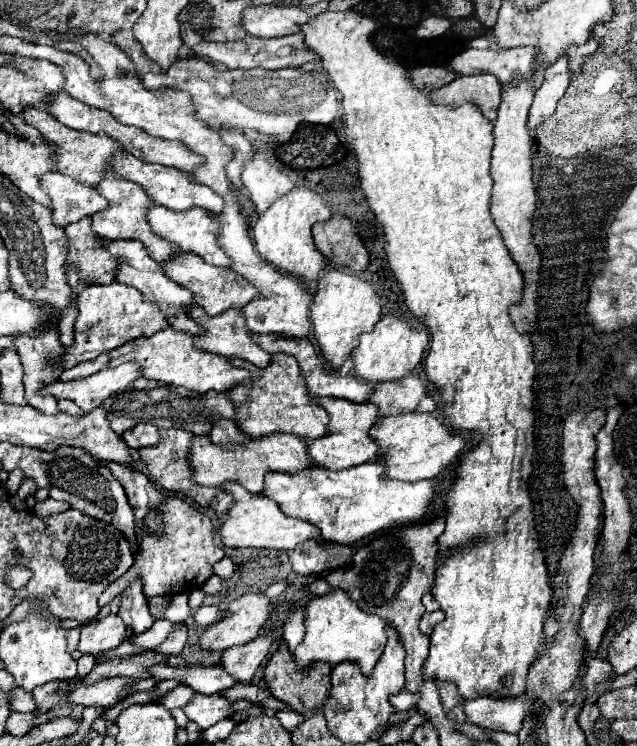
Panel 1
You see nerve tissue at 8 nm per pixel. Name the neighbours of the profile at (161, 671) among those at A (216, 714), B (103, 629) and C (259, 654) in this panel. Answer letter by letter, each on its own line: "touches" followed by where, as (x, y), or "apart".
A: touches (209, 694)
B: apart
C: touches (229, 673)

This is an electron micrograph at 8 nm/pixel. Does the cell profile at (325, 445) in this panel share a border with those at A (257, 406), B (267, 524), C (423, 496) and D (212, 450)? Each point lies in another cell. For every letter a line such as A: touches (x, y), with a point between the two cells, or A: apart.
A: touches (329, 419)
B: apart
C: touches (349, 467)
D: touches (310, 455)

